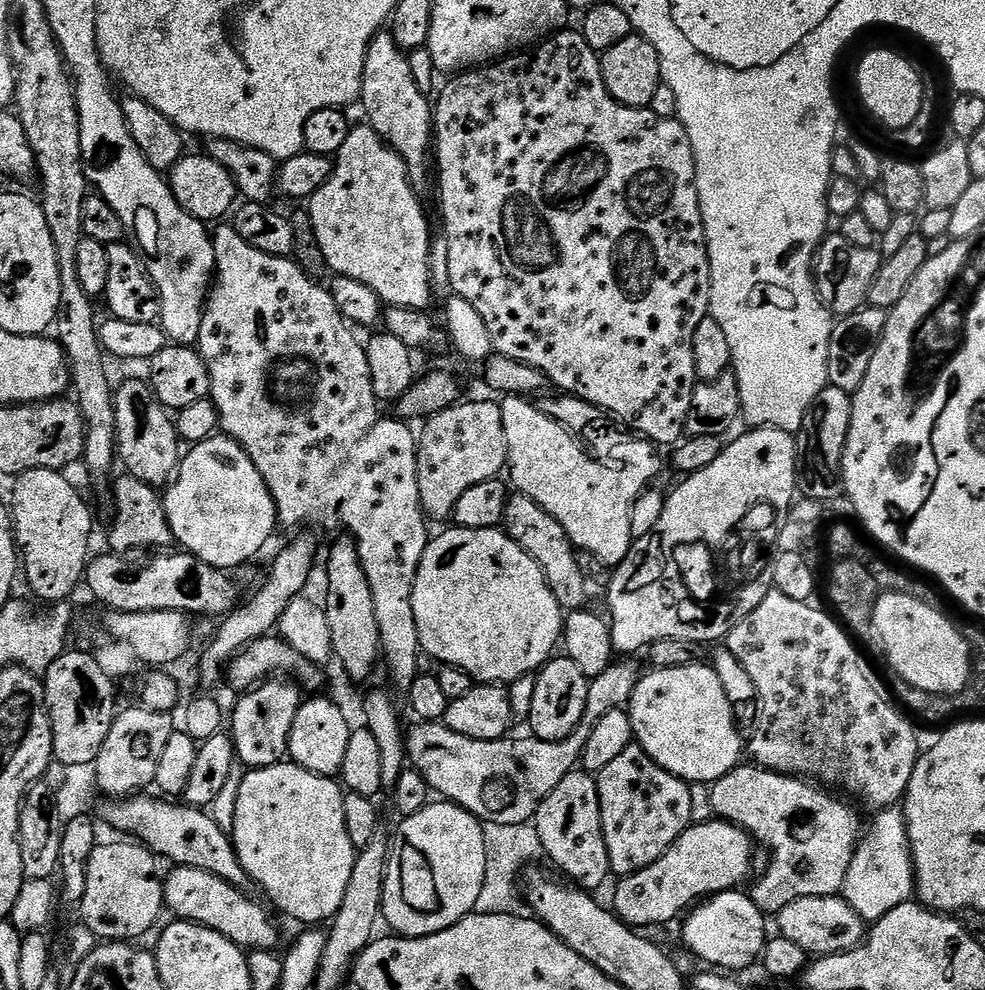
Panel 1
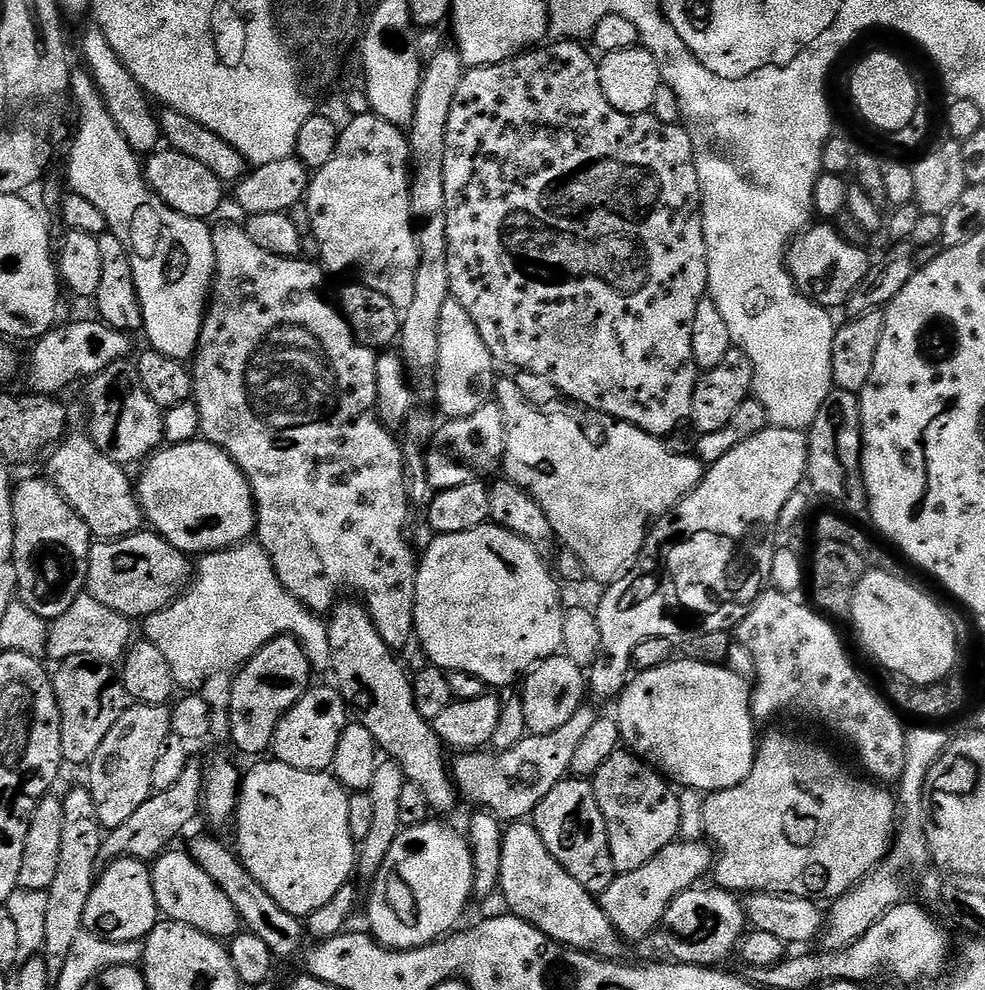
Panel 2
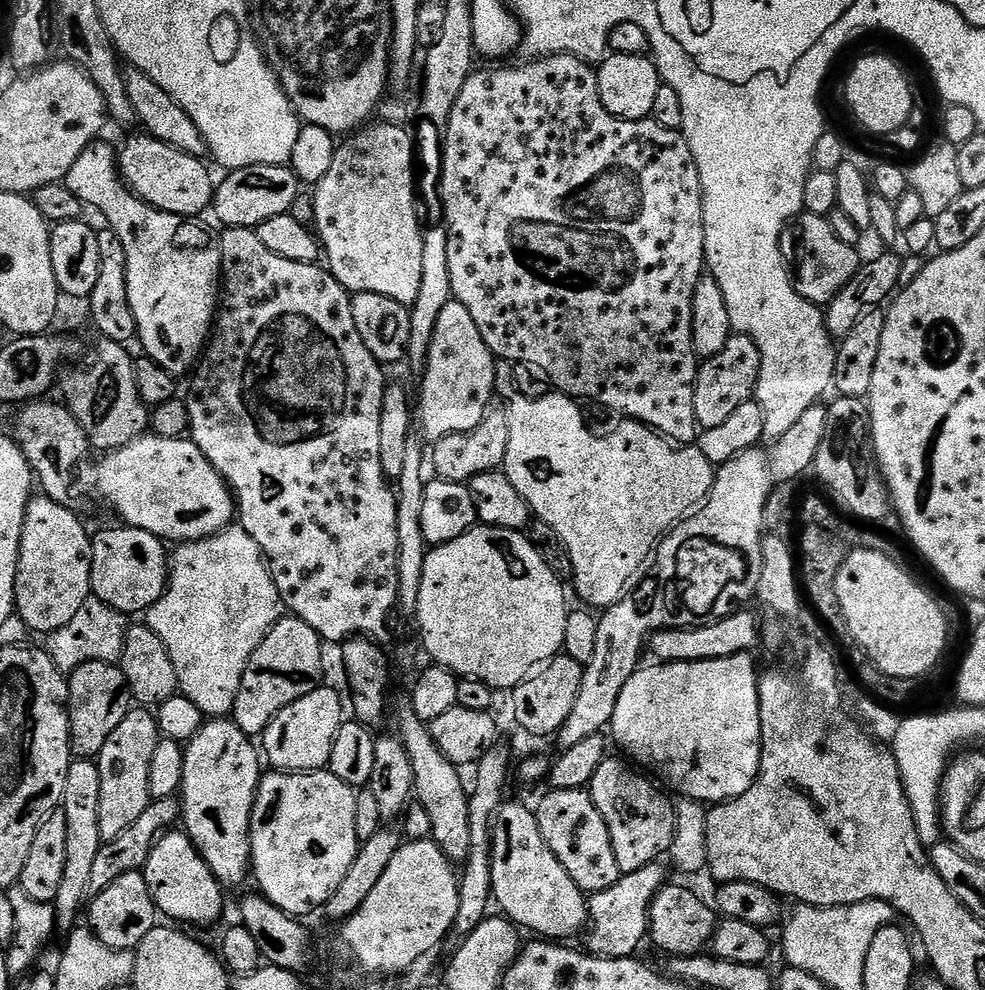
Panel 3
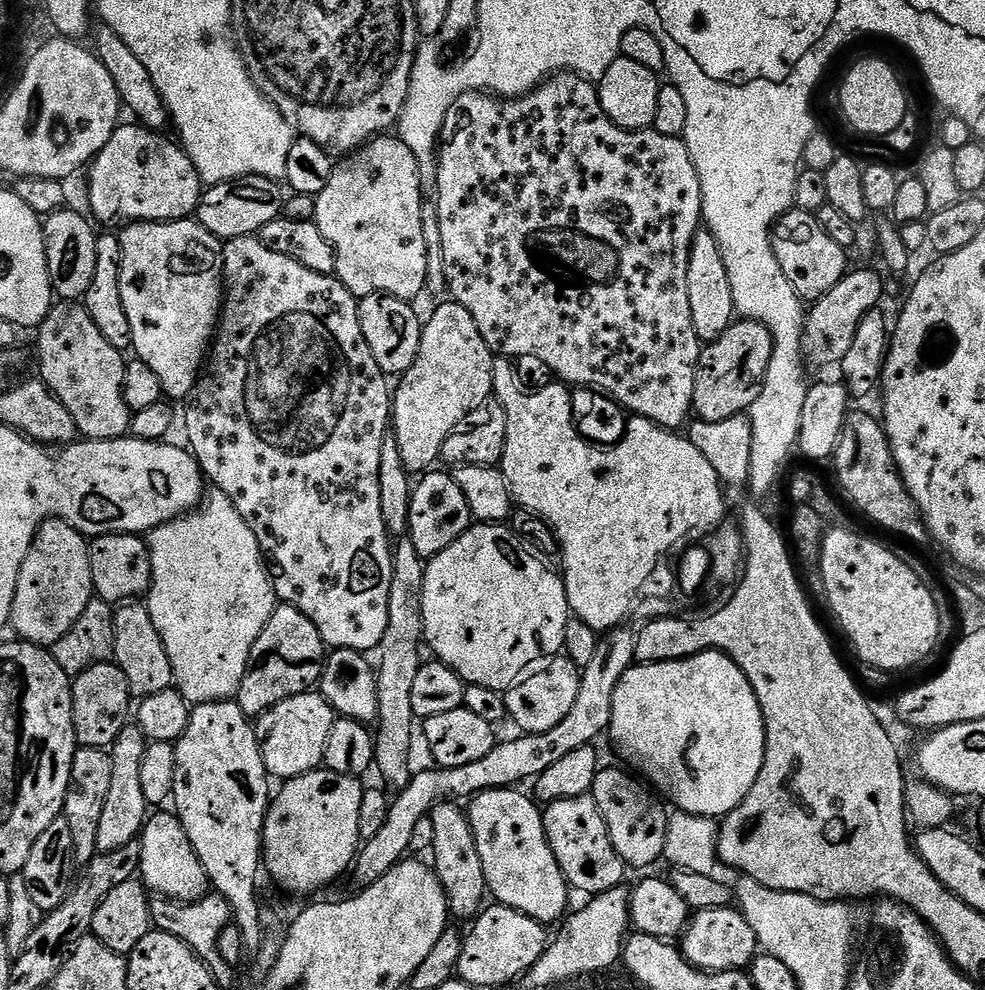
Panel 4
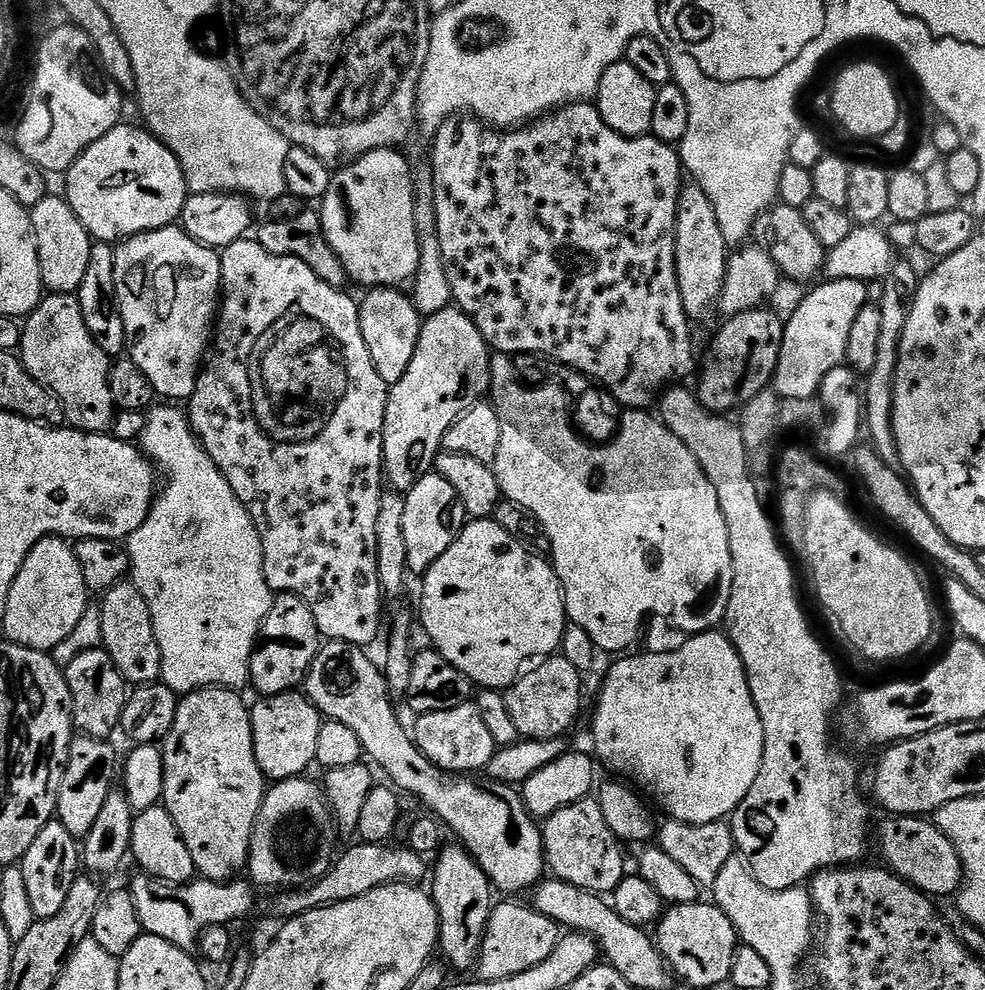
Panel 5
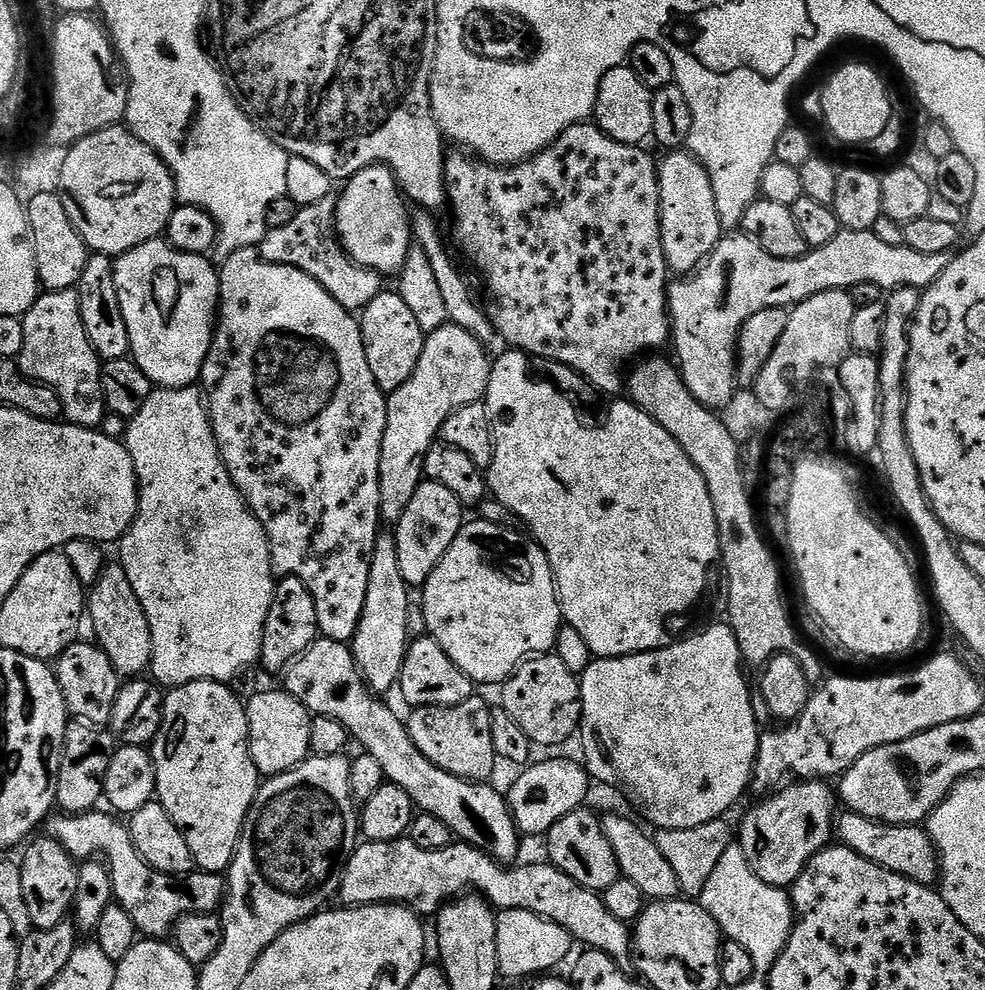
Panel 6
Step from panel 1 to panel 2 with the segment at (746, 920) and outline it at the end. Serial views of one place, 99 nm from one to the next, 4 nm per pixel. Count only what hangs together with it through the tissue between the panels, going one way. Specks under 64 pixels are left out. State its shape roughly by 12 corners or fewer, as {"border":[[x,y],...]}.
{"border":[[719,886],[670,902],[673,961],[716,966],[746,932],[744,905]]}

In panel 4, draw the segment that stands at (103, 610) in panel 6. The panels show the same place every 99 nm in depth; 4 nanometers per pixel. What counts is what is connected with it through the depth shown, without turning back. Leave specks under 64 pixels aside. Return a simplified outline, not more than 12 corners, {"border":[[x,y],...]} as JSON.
{"border":[[147,607],[113,618],[114,663],[137,701],[173,687]]}

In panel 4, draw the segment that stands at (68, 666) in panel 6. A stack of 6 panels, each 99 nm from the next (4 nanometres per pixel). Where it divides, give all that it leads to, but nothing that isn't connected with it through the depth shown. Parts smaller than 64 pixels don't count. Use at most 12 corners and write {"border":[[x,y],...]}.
{"border":[[116,663],[72,680],[77,745],[111,749],[134,698]]}

